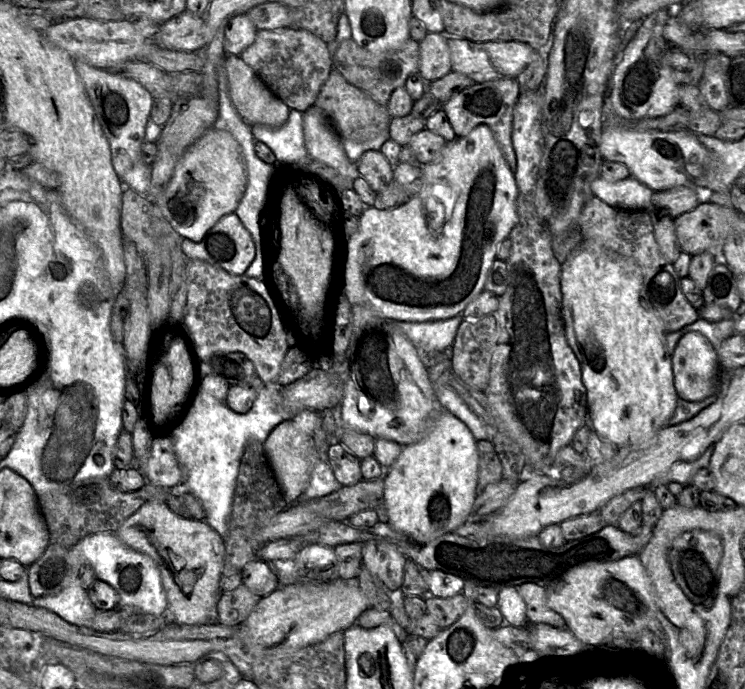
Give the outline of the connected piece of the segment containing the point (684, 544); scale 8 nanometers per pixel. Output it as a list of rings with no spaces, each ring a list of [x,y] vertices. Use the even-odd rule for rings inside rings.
[[[690,530],[677,536],[668,551],[668,562],[674,579],[685,596],[699,606],[711,606],[719,586],[719,564],[722,558],[720,537],[711,531]]]

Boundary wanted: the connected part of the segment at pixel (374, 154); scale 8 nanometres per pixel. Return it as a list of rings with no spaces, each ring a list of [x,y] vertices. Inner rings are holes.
[[[369,150],[356,163],[359,173],[375,193],[383,191],[393,181],[393,165],[380,150]]]

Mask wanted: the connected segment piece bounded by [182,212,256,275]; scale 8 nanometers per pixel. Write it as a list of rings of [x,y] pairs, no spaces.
[[[235,212],[224,215],[212,226],[203,239],[194,242],[182,239],[182,250],[188,260],[202,260],[233,275],[244,275],[255,258],[255,244],[250,232]]]

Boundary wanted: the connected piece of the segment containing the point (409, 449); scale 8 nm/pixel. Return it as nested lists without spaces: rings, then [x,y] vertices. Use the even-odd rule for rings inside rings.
[[[446,410],[436,416],[427,434],[419,441],[403,446],[401,453],[384,473],[383,509],[385,519],[397,532],[425,544],[450,532],[470,519],[478,482],[478,451],[469,428]]]

